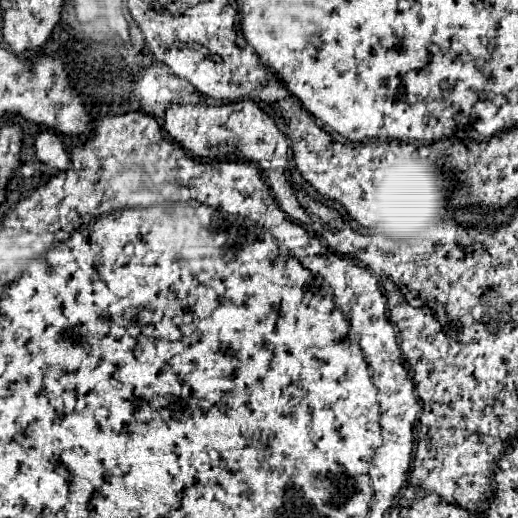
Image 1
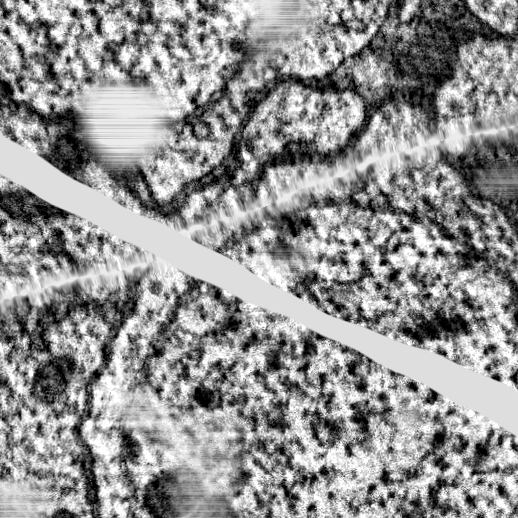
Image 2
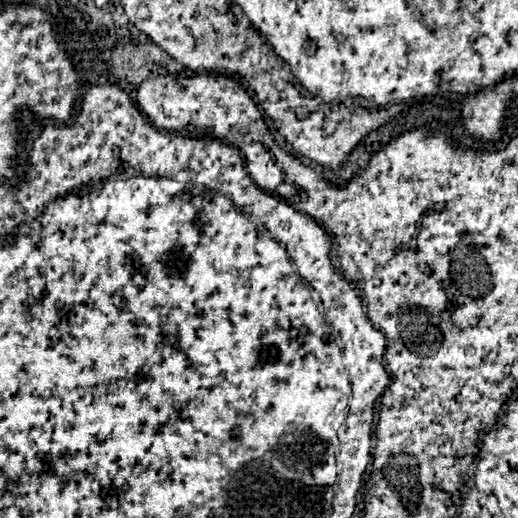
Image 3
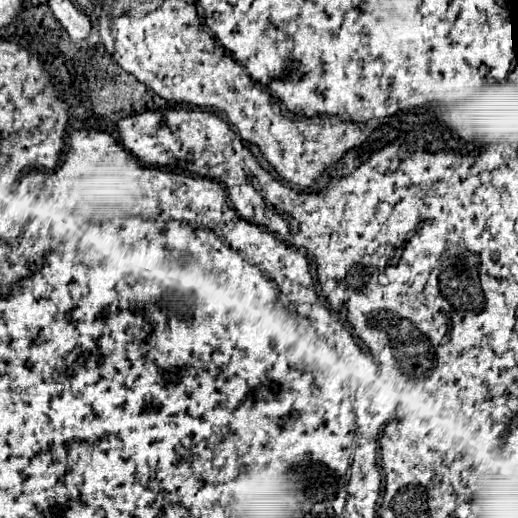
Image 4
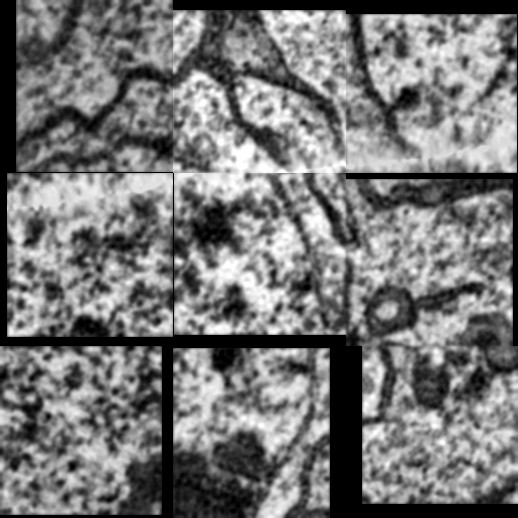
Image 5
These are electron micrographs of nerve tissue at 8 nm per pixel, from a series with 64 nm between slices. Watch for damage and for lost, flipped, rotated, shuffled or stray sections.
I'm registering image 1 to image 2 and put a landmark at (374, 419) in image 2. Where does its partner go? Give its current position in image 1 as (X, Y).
(127, 402)

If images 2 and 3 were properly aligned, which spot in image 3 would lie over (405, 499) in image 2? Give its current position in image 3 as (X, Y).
(66, 449)

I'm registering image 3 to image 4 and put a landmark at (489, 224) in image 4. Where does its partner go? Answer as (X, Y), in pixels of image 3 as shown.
(503, 207)

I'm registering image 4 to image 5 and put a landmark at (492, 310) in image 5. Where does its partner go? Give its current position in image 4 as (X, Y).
(451, 233)

